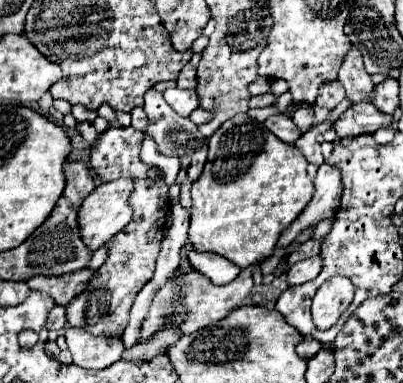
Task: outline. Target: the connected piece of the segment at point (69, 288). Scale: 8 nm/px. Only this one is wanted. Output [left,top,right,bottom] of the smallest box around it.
[27,269,97,305]

